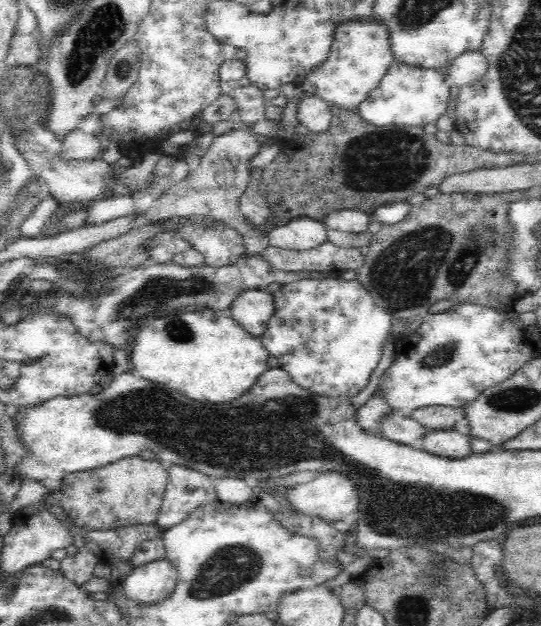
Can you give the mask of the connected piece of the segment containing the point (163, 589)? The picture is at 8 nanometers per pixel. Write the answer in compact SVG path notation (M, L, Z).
M166 559L136 567L122 584L124 596L138 607L151 607L169 599L178 585L178 574Z

